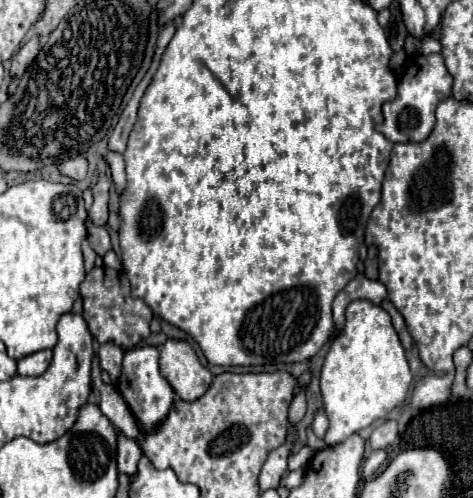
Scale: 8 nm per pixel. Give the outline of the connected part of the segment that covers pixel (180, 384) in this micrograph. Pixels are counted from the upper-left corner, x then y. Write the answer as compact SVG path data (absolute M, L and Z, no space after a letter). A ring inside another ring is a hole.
M166 340L160 350L160 374L186 402L198 400L214 378L200 364L194 348L184 340Z

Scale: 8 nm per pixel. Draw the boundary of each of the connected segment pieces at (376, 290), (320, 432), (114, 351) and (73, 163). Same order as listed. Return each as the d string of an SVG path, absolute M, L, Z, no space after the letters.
M358 274L356 278L352 278L344 290L334 298L334 304L332 304L332 316L334 316L334 324L336 324L336 332L334 332L334 338L338 334L342 334L342 328L344 328L344 320L340 320L340 316L344 316L344 310L350 302L354 300L372 300L374 304L380 304L384 298L386 298L386 288L380 284L380 282L374 282L374 280L368 280L364 274Z
M318 412L318 414L316 414L314 424L312 424L312 430L314 430L314 434L316 434L318 438L322 438L322 436L326 434L326 430L328 430L328 418L324 416L324 412Z
M106 342L98 348L98 356L100 356L102 370L106 370L112 378L112 382L116 384L116 380L122 372L122 348L112 344L112 342Z
M80 154L76 158L58 162L58 170L60 170L60 174L70 176L72 180L84 180L86 172L88 172L88 160L86 160L86 156Z

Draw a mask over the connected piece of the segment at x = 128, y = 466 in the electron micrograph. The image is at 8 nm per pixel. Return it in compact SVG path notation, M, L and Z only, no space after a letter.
M118 432L118 472L134 476L138 460L140 460L140 446Z

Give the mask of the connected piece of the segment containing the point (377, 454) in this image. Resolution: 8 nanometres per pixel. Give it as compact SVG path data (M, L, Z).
M374 450L374 452L368 456L368 460L364 462L364 466L362 466L364 478L370 480L384 462L386 462L386 452L384 452L384 450Z

